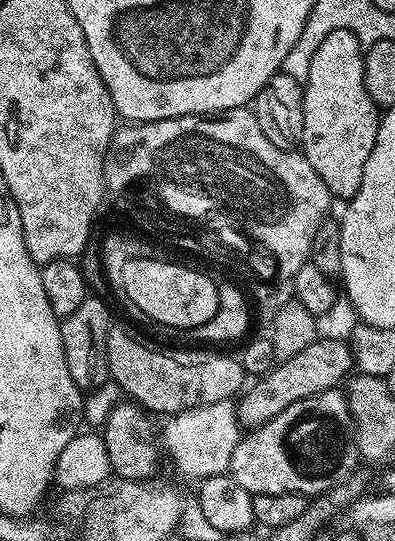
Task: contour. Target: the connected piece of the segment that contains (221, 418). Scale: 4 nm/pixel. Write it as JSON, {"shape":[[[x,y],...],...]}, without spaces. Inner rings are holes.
{"shape":[[[232,400],[228,401],[220,401],[219,403],[207,403],[203,407],[195,407],[194,409],[188,409],[187,411],[183,411],[182,413],[172,414],[168,418],[169,421],[165,425],[165,445],[163,441],[163,449],[169,452],[169,457],[173,460],[173,465],[178,469],[179,472],[182,473],[183,476],[186,477],[189,481],[194,481],[194,483],[200,483],[205,480],[207,477],[219,477],[225,474],[228,474],[229,464],[231,463],[231,455],[235,451],[235,447],[237,446],[237,442],[241,440],[243,436],[242,426],[239,424],[237,419],[237,407],[236,404]]]}

